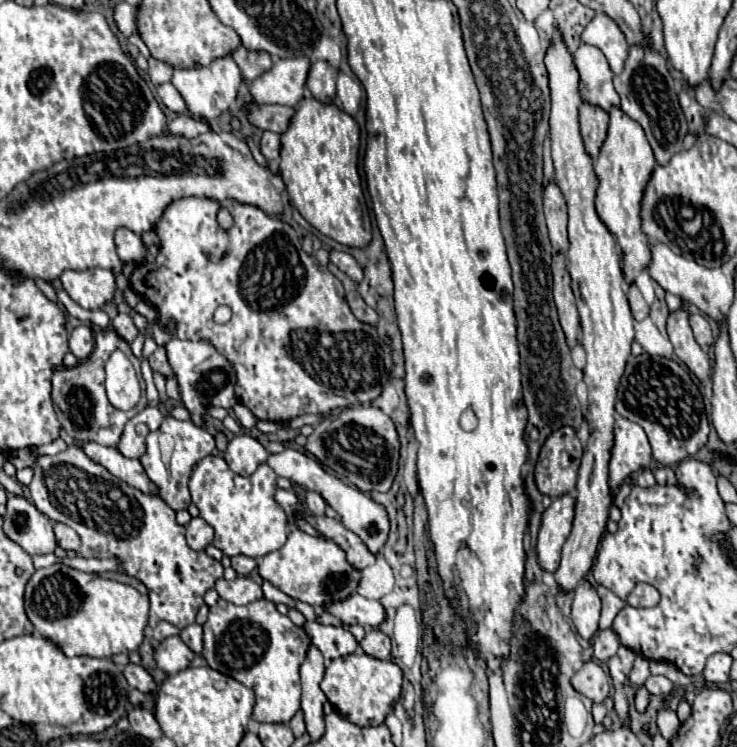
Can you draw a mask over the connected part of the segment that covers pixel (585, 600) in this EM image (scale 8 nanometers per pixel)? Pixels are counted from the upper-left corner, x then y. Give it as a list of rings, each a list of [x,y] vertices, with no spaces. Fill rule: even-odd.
[[[581,581],[577,585],[577,593],[571,607],[571,621],[583,639],[593,639],[595,633],[599,631],[597,627],[599,613],[601,613],[601,599],[595,587],[591,587],[589,581]]]

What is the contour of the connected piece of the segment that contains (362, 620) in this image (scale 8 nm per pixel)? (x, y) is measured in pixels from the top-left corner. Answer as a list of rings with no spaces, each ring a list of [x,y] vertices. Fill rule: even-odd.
[[[361,595],[349,597],[347,601],[339,601],[339,605],[325,605],[325,609],[339,617],[345,625],[371,625],[375,629],[385,621],[383,605]]]

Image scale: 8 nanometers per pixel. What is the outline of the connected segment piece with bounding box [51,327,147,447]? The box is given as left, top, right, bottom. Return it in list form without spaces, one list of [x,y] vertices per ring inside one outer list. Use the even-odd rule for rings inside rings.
[[[111,327],[107,329],[101,329],[95,333],[95,353],[89,355],[89,359],[81,361],[79,365],[72,368],[62,368],[55,371],[52,375],[52,393],[53,401],[55,401],[55,411],[57,411],[57,417],[63,425],[63,429],[77,441],[83,441],[83,443],[89,443],[89,441],[95,441],[99,445],[107,445],[107,447],[117,447],[119,439],[121,439],[121,433],[125,429],[125,423],[135,417],[139,411],[145,409],[147,405],[147,399],[145,399],[145,381],[141,377],[141,371],[139,371],[139,359],[131,353],[129,349],[129,343],[123,341]],[[115,349],[121,349],[127,359],[133,363],[135,371],[139,373],[139,381],[141,381],[141,401],[137,403],[135,409],[131,411],[119,411],[115,409],[109,399],[107,399],[107,393],[105,393],[105,385],[103,385],[103,367],[105,367],[105,361],[109,359],[109,355],[115,351]]]

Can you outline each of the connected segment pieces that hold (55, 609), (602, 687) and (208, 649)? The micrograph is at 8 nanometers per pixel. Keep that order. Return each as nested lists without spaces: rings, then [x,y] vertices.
[[[65,563],[37,569],[25,589],[25,611],[33,627],[55,641],[67,657],[111,657],[137,651],[149,621],[149,595],[139,587],[83,573]]]
[[[595,661],[585,663],[573,677],[573,687],[593,703],[603,703],[609,697],[609,677]]]
[[[219,599],[209,609],[209,619],[205,621],[203,629],[205,635],[201,655],[205,657],[207,667],[237,679],[255,691],[253,717],[257,721],[287,725],[299,711],[299,667],[305,661],[307,649],[311,645],[305,629],[291,623],[291,619],[281,615],[267,599],[259,599],[243,607]]]

